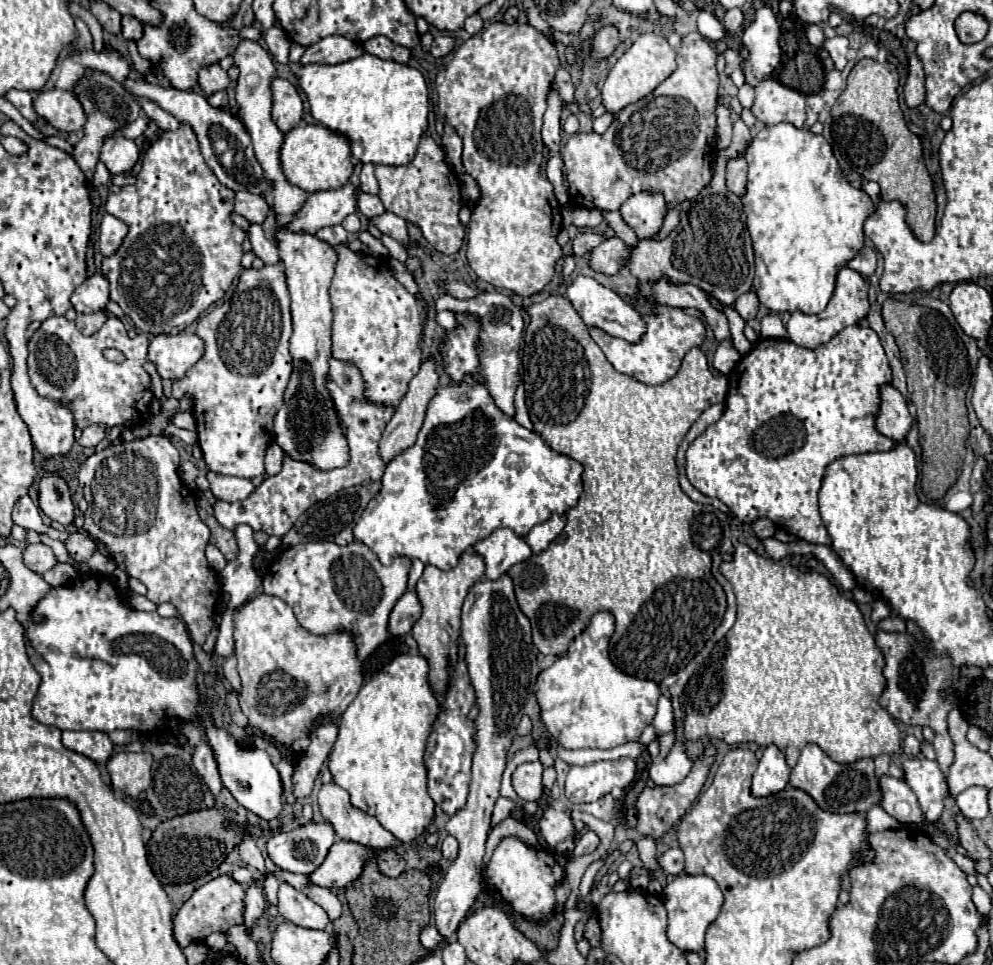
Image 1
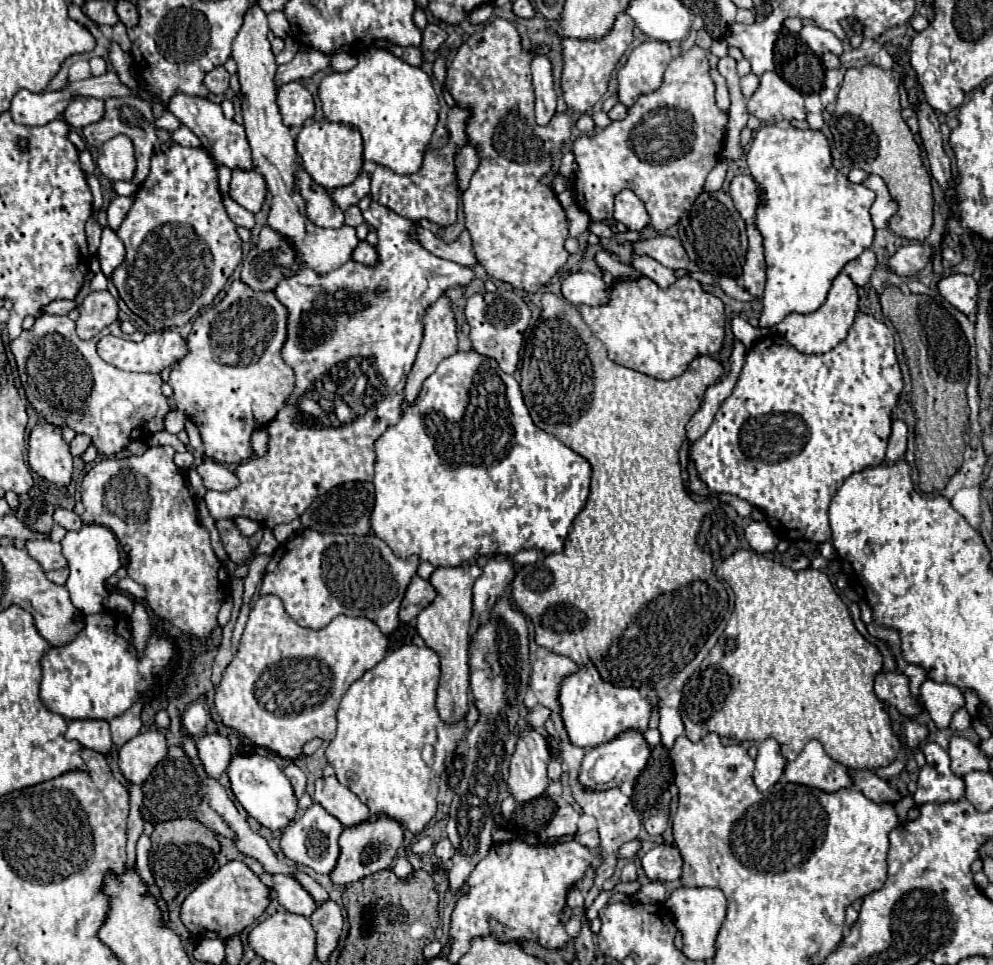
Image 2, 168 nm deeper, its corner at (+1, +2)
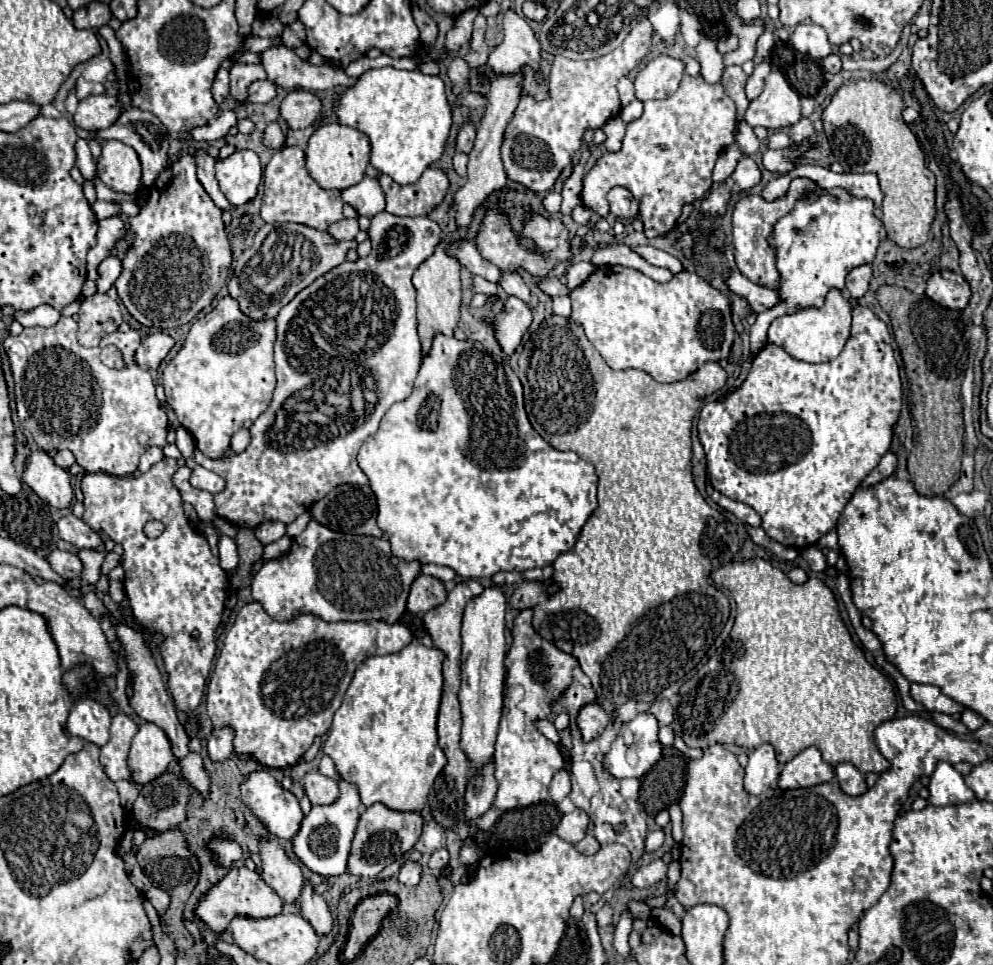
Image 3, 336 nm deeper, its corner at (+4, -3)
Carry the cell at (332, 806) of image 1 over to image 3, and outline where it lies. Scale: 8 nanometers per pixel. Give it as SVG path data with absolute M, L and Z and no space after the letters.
M319 771L305 773L303 787L305 787L305 795L311 799L313 805L329 805L337 799L339 793L337 781L321 775Z

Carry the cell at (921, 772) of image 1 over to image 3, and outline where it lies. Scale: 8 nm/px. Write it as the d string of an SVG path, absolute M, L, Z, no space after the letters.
M941 761L935 767L935 773L931 775L929 783L929 803L947 807L947 805L963 805L963 803L973 803L977 801L975 793L965 785L963 775L955 771L953 765Z

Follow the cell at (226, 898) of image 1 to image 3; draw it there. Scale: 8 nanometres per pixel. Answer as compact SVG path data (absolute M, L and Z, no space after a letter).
M233 867L197 905L197 917L211 927L215 933L223 933L229 921L235 915L249 915L249 917L273 917L283 911L285 901L263 881L257 871L249 871L247 867Z

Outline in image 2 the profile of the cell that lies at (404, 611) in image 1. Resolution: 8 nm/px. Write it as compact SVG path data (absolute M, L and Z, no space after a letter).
M414 576L408 590L406 590L406 596L402 600L400 612L398 612L400 622L404 622L404 624L412 622L434 598L436 598L436 590L428 584L428 580Z

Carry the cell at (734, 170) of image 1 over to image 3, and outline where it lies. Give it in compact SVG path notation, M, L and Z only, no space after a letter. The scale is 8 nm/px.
M795 177L787 189L787 193L775 201L767 201L761 195L747 195L743 197L733 211L733 247L735 247L735 261L739 271L753 283L761 283L769 289L779 289L781 283L781 275L775 267L775 249L769 245L769 235L773 233L775 223L785 217L793 205L801 199L805 201L815 201L819 195L827 193L825 189L821 189L815 181L807 179L807 177Z

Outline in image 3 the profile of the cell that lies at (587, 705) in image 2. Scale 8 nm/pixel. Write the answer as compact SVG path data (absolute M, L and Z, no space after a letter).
M585 705L577 717L577 725L585 741L591 741L603 733L603 729L615 721L615 711L607 711L603 705Z

